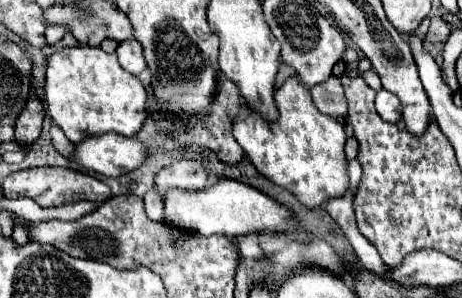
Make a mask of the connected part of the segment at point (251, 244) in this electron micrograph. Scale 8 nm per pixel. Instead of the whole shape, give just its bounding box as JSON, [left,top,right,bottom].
[235,235,263,259]

